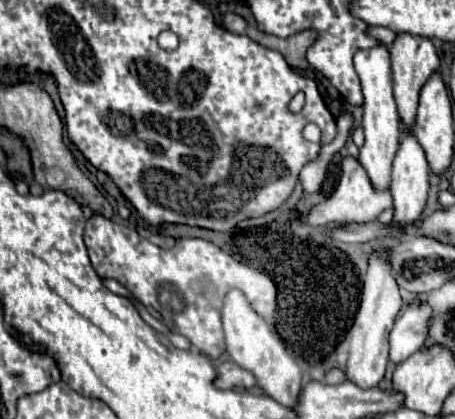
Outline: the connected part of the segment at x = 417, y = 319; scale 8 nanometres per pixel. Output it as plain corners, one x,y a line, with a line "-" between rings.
426,304
408,306
398,318
390,332
390,360
394,364
404,362
408,356
418,352
428,332
430,308

